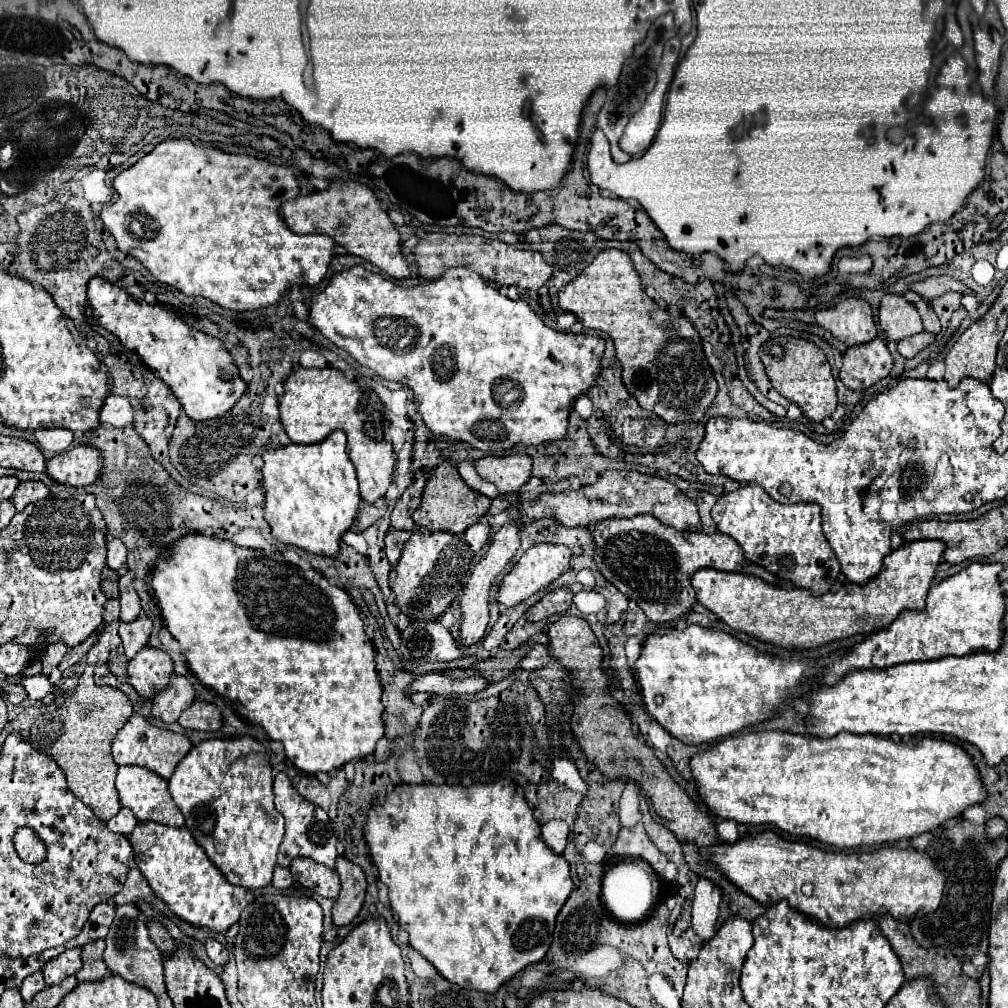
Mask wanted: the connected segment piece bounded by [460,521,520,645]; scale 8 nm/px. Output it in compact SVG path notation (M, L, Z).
M511 521L504 525L490 541L488 551L484 555L484 559L474 567L466 587L464 587L464 595L462 595L462 627L460 627L460 641L462 645L474 645L476 641L480 641L486 633L488 621L490 621L490 609L488 609L488 597L490 597L490 587L492 583L498 579L498 575L502 575L502 571L506 569L508 561L512 559L512 555L516 553L516 549L520 547L520 539L518 539L518 522Z

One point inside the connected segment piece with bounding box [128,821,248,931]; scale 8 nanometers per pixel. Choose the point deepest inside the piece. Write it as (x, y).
(178, 871)

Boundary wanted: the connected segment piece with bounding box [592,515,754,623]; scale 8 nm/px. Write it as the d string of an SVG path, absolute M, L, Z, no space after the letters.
M650 515L600 521L592 535L596 541L594 561L598 571L620 593L634 599L654 623L672 621L692 611L692 605L698 601L690 579L702 567L754 573L754 565L744 557L740 545L732 537L718 531L712 535L702 531L680 533Z

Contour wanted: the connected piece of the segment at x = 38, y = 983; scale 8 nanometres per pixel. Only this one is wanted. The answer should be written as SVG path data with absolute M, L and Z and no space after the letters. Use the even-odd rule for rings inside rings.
M42 971L32 973L32 975L26 977L26 979L22 981L22 985L20 985L22 999L24 999L24 1001L32 1001L34 995L36 995L38 991L44 989L44 985L46 985L46 983L44 983L44 975L42 975Z

